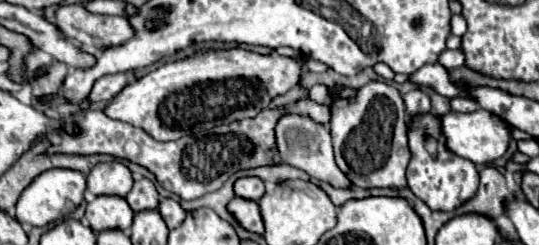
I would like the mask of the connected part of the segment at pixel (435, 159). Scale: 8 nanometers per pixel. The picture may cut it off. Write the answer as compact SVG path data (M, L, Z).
M426 113L424 117L416 117L414 127L408 131L410 139L410 165L408 165L408 187L412 193L422 199L432 211L454 211L470 197L474 197L478 189L478 167L472 161L456 157L444 145L444 135L440 129L440 119L436 115Z

